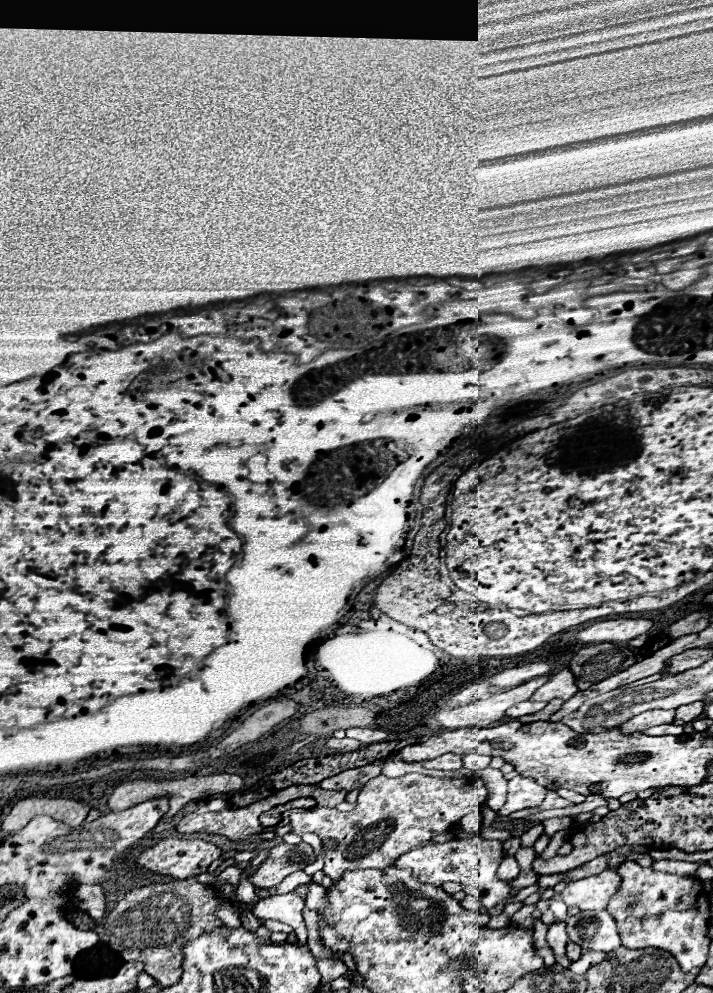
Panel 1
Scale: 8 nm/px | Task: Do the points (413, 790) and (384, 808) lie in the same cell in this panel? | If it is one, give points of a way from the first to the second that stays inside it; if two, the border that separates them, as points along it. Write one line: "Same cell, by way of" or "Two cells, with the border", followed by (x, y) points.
Same cell, by way of (400, 800)

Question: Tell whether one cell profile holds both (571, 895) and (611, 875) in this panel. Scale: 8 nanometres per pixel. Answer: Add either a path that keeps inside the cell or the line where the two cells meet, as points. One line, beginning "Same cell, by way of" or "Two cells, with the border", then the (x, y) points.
Same cell, by way of (592, 885)

